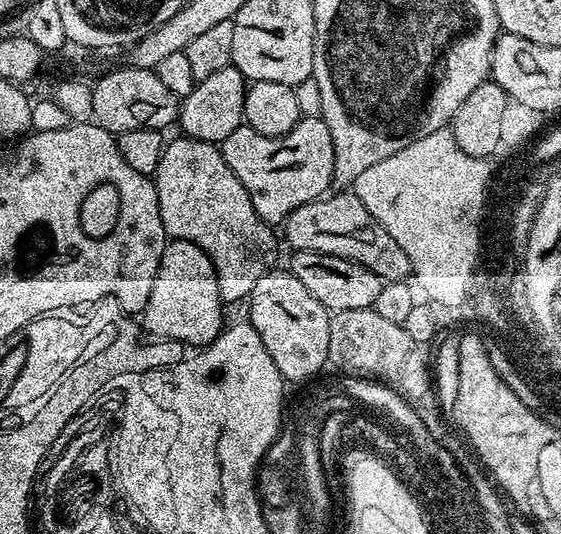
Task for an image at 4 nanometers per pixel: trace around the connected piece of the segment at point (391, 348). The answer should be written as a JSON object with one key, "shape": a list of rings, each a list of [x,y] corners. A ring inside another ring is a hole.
{"shape":[[[351,308],[350,310],[336,311],[329,320],[328,365],[334,366],[337,372],[342,375],[352,375],[370,379],[376,383],[384,383],[414,410],[416,416],[419,416],[419,419],[426,425],[427,431],[431,432],[431,436],[440,440],[445,438],[445,426],[441,423],[443,421],[441,407],[431,392],[429,358],[421,351],[421,344],[411,340],[411,336],[407,336],[404,325],[391,324],[391,320],[379,316],[379,312],[372,308],[368,310]]]}

